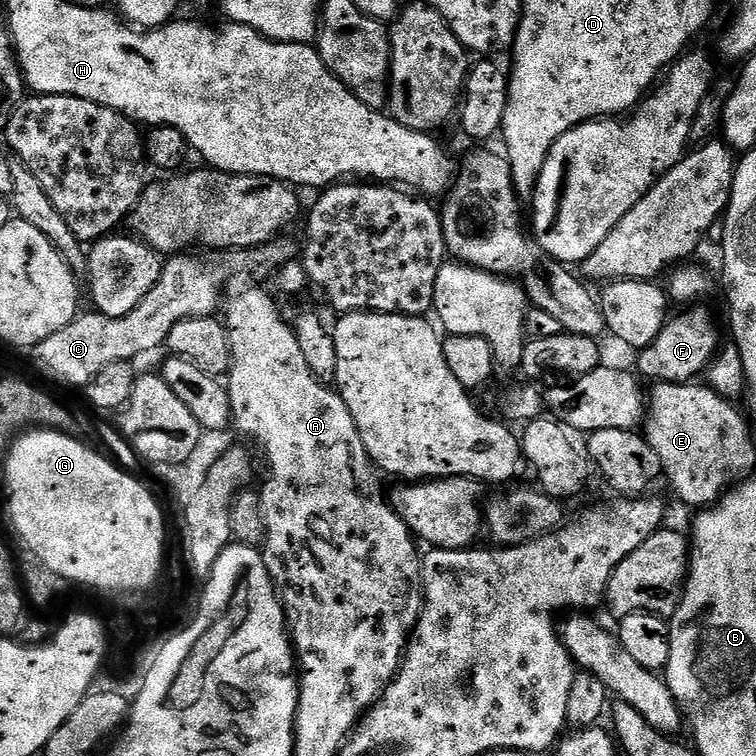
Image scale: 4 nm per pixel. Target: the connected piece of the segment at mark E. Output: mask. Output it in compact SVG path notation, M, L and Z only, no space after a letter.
M656 382L651 388L652 398L650 394L650 403L642 420L643 435L650 442L654 454L658 454L663 475L666 480L668 476L668 484L672 487L673 494L678 499L685 500L690 507L696 508L695 510L703 510L715 504L737 477L749 471L747 468L752 464L752 444L748 441L745 413L743 411L740 413L733 401L725 400L723 396L719 396L700 382L686 384Z

